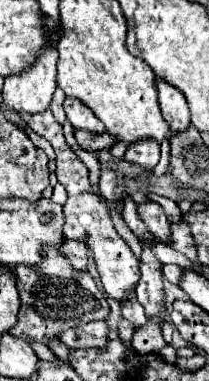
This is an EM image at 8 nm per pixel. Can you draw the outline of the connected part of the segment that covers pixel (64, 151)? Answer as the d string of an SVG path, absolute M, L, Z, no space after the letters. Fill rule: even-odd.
M46 109L42 113L20 113L22 121L34 129L38 135L42 135L44 139L50 141L50 145L56 151L56 175L58 181L66 187L68 191L68 201L64 203L64 237L66 239L76 239L88 245L94 261L96 261L96 269L102 281L104 291L116 299L122 301L126 289L136 287L138 285L138 257L134 257L134 253L130 251L130 247L126 245L126 241L118 235L112 219L110 219L110 211L108 207L98 199L98 195L92 191L92 183L88 177L88 167L76 157L76 153L68 147L64 135L62 135L62 125L54 119L52 111Z

